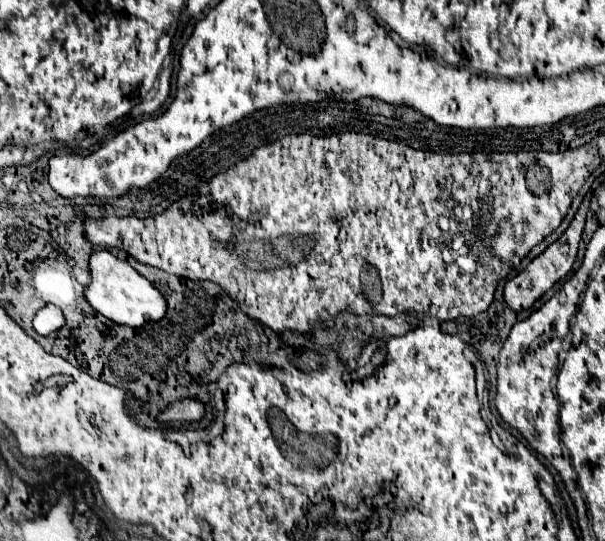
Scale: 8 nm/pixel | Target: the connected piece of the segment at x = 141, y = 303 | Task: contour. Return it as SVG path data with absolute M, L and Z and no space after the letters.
M95 251L89 259L89 271L91 271L91 283L85 287L85 299L95 311L105 315L107 319L119 325L141 327L145 321L159 321L165 315L167 311L165 297L129 263L117 259L113 253Z

